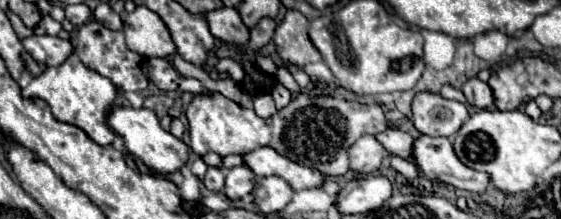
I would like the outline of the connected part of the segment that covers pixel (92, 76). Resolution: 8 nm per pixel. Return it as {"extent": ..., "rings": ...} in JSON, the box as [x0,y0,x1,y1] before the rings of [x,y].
{"extent":[22,56,122,144],"rings":[[[70,56],[62,66],[58,68],[46,68],[40,76],[36,76],[26,88],[22,88],[22,94],[26,98],[42,98],[48,102],[52,114],[60,122],[74,124],[82,128],[96,144],[112,144],[116,134],[110,130],[106,118],[110,110],[116,106],[116,98],[122,94],[108,78],[100,76],[94,70],[88,70],[78,56]]]}

